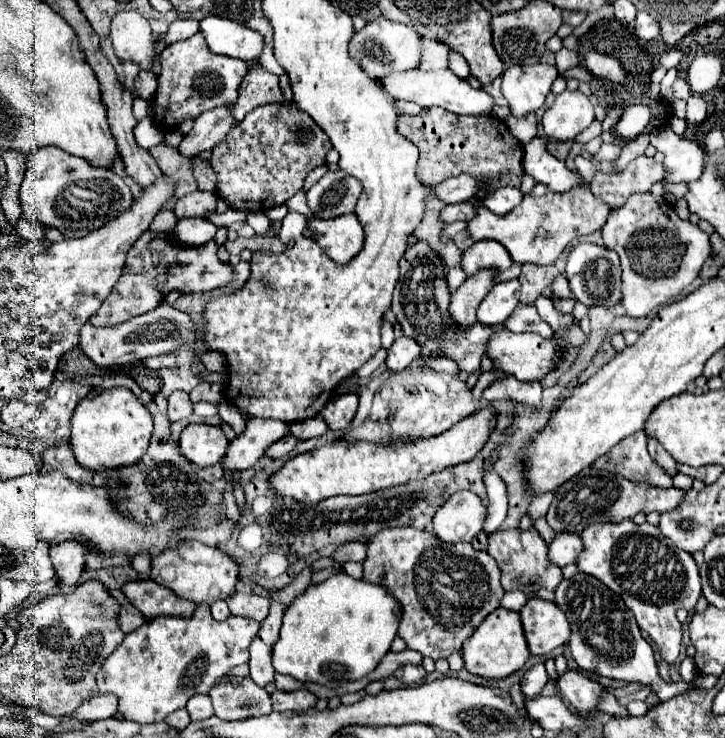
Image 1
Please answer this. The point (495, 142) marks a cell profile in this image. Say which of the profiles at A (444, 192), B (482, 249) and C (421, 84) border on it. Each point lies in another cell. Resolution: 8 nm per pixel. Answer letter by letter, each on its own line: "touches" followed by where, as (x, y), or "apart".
A: touches (457, 176)
B: apart
C: touches (455, 113)

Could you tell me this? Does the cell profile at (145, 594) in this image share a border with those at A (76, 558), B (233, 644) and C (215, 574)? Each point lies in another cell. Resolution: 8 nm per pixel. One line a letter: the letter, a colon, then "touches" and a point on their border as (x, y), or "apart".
A: apart
B: touches (173, 616)
C: touches (173, 591)

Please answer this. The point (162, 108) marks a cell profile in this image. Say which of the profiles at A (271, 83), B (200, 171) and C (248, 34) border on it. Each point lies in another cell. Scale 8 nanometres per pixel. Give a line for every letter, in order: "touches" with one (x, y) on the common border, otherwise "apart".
A: touches (241, 83)
B: apart
C: touches (222, 54)

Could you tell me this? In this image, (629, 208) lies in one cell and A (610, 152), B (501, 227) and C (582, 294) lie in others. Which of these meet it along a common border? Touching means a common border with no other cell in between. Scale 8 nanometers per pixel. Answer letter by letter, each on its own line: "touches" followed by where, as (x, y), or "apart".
A: apart
B: touches (606, 220)
C: touches (620, 267)

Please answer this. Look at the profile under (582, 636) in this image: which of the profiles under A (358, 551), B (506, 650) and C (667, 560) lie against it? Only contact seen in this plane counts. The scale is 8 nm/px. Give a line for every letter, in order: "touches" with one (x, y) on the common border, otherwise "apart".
A: apart
B: apart
C: touches (617, 594)

